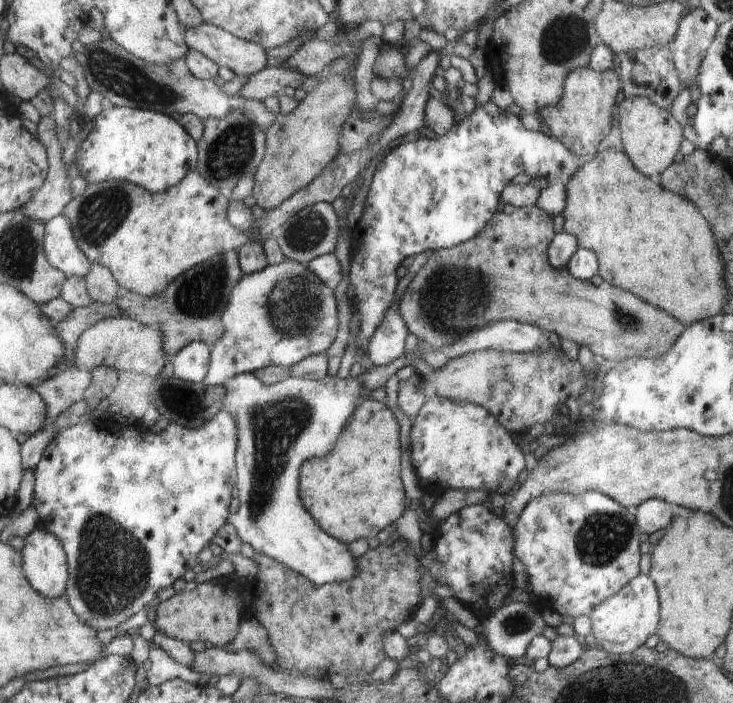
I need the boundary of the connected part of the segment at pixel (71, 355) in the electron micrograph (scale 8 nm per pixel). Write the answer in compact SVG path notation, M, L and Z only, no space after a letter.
M93 301L87 307L76 307L70 311L70 314L54 324L57 329L57 334L60 335L62 342L64 342L64 357L61 358L60 364L52 370L49 374L60 374L66 369L74 366L76 357L77 342L80 340L80 336L85 332L89 326L100 322L102 319L117 317L124 315L121 309L119 309L115 303L102 304L98 301Z

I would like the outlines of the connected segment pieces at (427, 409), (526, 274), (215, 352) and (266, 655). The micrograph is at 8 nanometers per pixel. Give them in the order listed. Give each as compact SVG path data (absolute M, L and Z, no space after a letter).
M432 395L413 418L410 431L409 457L412 468L418 475L419 482L434 482L447 489L486 491L488 494L510 492L516 484L520 470L526 466L522 452L506 434L506 430L498 424L485 407L476 403L462 402Z
M536 206L516 207L512 214L498 211L478 237L446 250L436 250L406 286L397 306L409 334L414 334L418 341L430 343L434 349L442 349L491 322L518 321L544 326L556 332L560 339L587 346L600 360L609 359L617 364L630 357L663 357L688 328L630 291L614 286L605 290L592 282L576 280L566 267L555 269L546 258L546 248L553 240L552 216Z
M284 259L264 270L244 275L234 285L229 304L222 313L225 332L212 346L209 374L203 383L208 386L224 386L228 380L240 373L253 373L265 367L282 367L288 370L305 357L325 353L337 337L339 318L334 291L302 263Z
M254 618L241 621L232 644L222 648L231 653L254 651L266 665L275 665L276 653L270 644L266 629Z

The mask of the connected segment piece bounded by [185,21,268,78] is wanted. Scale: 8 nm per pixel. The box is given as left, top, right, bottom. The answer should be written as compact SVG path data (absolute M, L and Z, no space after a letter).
M202 21L198 26L185 30L185 43L215 62L219 68L230 68L234 74L248 78L263 70L268 64L266 52L256 43L237 38L217 26Z

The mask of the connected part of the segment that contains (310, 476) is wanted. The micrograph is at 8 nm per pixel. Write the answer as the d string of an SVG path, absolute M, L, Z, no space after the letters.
M368 397L343 430L338 450L326 458L311 458L301 466L300 497L322 530L349 545L359 538L374 538L386 528L386 522L392 524L402 516L407 496L400 480L398 436L400 426L394 414Z

